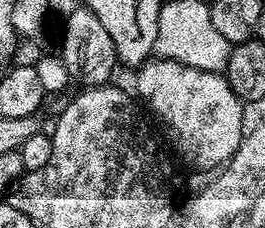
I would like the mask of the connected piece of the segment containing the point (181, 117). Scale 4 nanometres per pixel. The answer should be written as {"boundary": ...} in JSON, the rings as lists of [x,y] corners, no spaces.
{"boundary":[[[152,57],[134,75],[134,94],[141,103],[143,98],[142,106],[147,106],[176,135],[180,153],[193,166],[214,172],[235,156],[245,134],[245,107],[220,72],[193,69],[172,59]]]}

